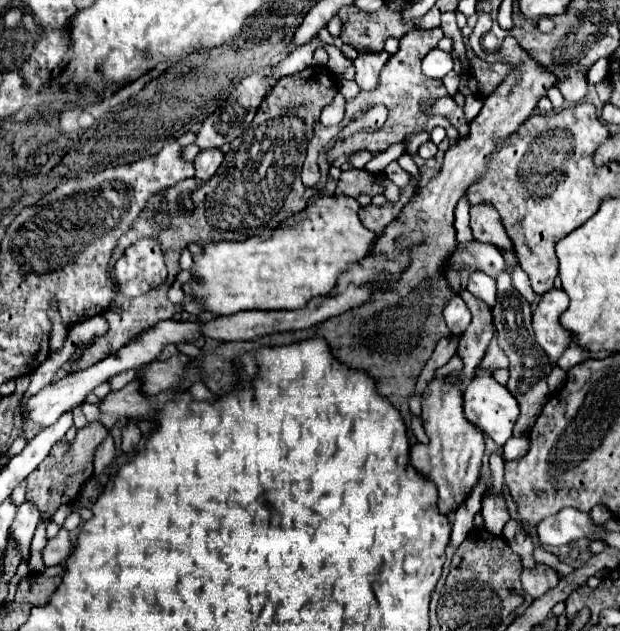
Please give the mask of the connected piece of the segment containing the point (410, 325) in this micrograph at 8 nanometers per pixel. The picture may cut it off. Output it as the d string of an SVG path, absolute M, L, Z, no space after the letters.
M478 19L469 36L473 52L487 62L511 62L515 64L515 70L497 86L493 94L483 98L483 110L469 124L469 136L455 142L445 152L441 172L433 176L427 186L419 188L415 198L401 210L399 218L395 218L395 222L391 222L375 242L373 252L387 258L401 256L401 248L409 248L411 252L409 266L401 272L399 280L391 284L391 292L395 290L399 298L385 296L383 290L377 290L371 294L369 302L313 326L313 336L325 338L333 356L341 364L367 372L375 380L381 396L409 396L415 390L417 378L431 358L435 344L451 334L441 312L451 296L455 296L443 270L451 254L457 250L453 228L455 204L467 188L487 172L495 148L533 114L539 98L555 86L555 74L537 64L523 48L517 46L513 38L505 40L497 54L485 54L481 48L480 31L489 31L489 21L484 20L484 29L478 29L480 21Z

